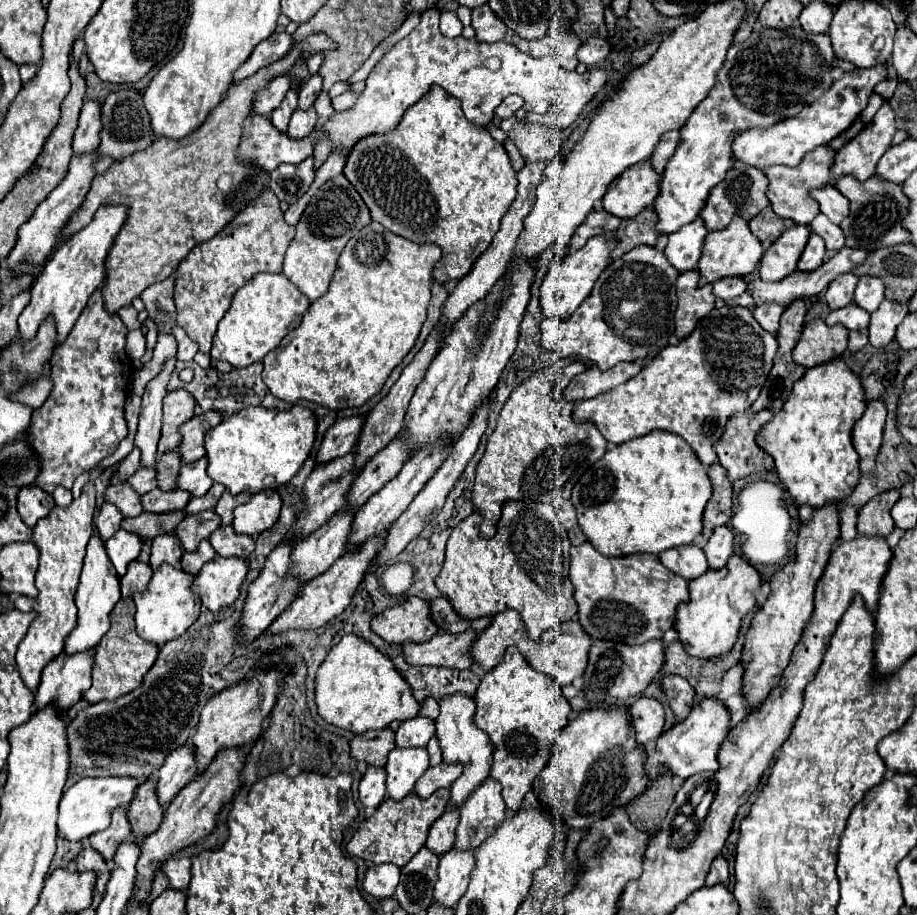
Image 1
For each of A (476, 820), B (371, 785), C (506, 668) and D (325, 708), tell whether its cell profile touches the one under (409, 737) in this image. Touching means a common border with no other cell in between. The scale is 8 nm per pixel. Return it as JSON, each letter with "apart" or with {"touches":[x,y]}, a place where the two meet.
{"A":"apart","B":"apart","C":"apart","D":{"touches":[409,718]}}

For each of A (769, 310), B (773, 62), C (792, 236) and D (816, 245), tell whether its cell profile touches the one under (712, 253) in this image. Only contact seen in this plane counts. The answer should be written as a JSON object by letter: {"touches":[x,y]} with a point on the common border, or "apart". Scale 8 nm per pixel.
{"A":"apart","B":{"touches":[701,249]},"C":{"touches":[760,259]},"D":"apart"}

